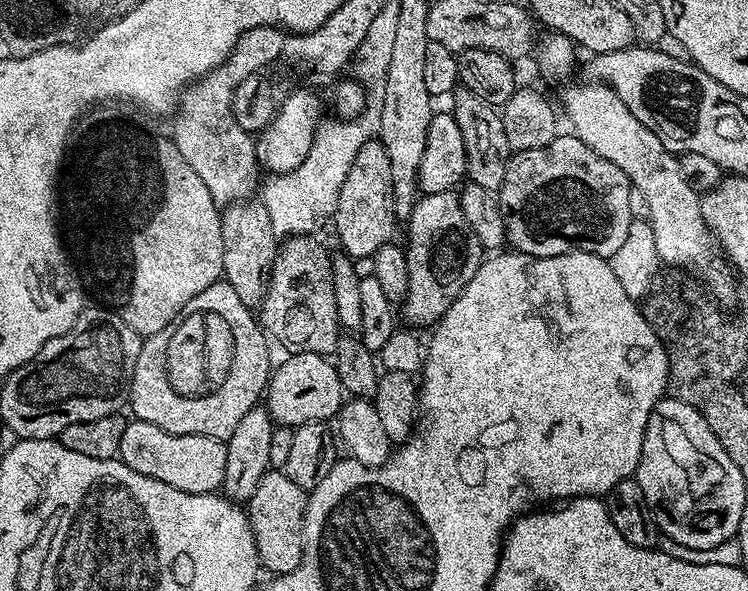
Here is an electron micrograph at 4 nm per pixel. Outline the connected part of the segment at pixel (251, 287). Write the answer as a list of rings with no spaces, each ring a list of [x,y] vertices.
[[[263,203],[239,204],[225,207],[220,217],[222,242],[224,243],[222,276],[230,286],[234,286],[238,298],[242,298],[244,304],[256,306],[264,299],[264,289],[268,286],[272,261],[275,259],[278,247],[277,233],[272,227],[272,219]]]

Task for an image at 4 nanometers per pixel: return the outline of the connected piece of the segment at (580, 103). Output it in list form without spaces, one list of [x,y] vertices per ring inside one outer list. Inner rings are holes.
[[[603,82],[594,83],[576,84],[564,92],[564,112],[572,123],[571,131],[582,143],[590,146],[594,154],[606,158],[606,162],[614,162],[618,170],[628,175],[635,191],[647,199],[650,206],[647,221],[654,230],[654,242],[661,261],[665,265],[677,264],[680,268],[701,268],[712,287],[711,295],[717,301],[726,299],[732,292],[728,276],[715,269],[713,241],[700,213],[700,196],[682,174],[677,157],[665,148],[653,132],[646,130],[646,126],[642,126],[634,114],[630,114],[626,102],[618,98],[611,86]]]

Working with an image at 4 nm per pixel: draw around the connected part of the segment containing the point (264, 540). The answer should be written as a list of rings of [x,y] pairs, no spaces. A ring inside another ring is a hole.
[[[269,470],[262,482],[258,484],[258,490],[254,492],[251,499],[246,502],[246,515],[248,525],[254,538],[256,547],[256,559],[261,569],[269,568],[269,573],[279,574],[289,572],[298,567],[302,562],[304,553],[304,515],[308,505],[308,492],[302,486],[290,482],[290,478],[283,470]]]

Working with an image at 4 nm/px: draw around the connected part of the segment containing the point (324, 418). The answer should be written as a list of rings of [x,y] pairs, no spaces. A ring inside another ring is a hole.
[[[293,352],[275,365],[266,389],[266,407],[277,425],[293,430],[304,424],[328,422],[339,413],[345,399],[344,387],[336,373],[336,365],[328,356],[313,352]]]

